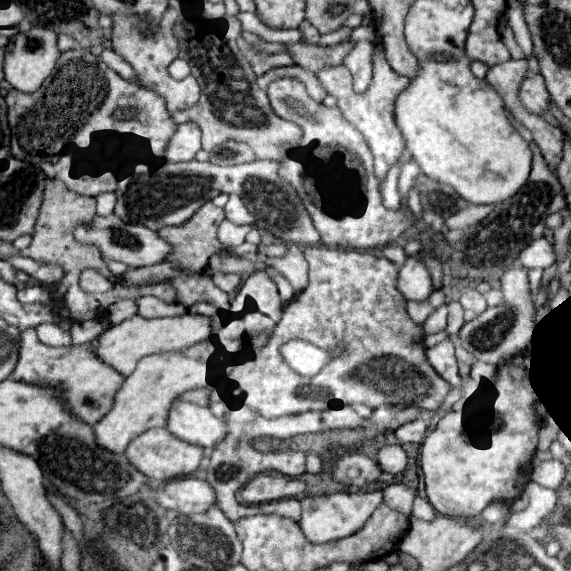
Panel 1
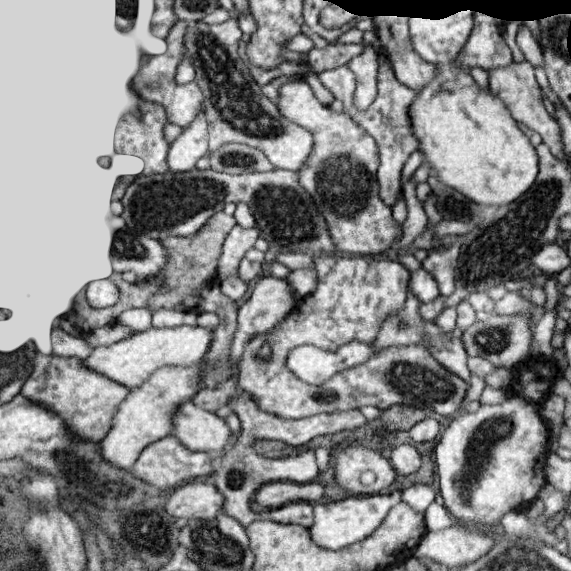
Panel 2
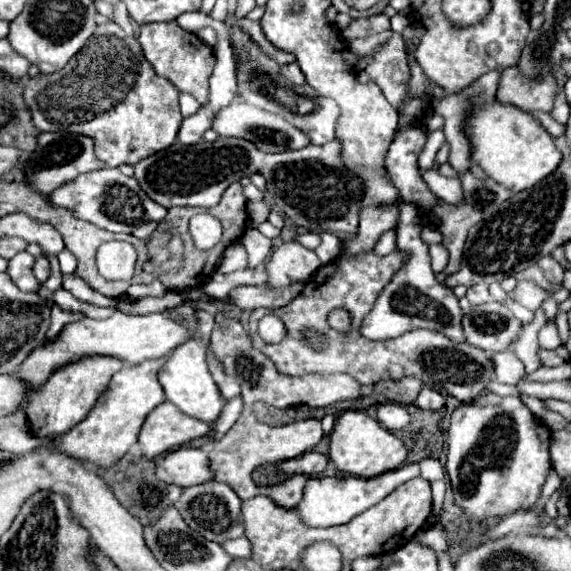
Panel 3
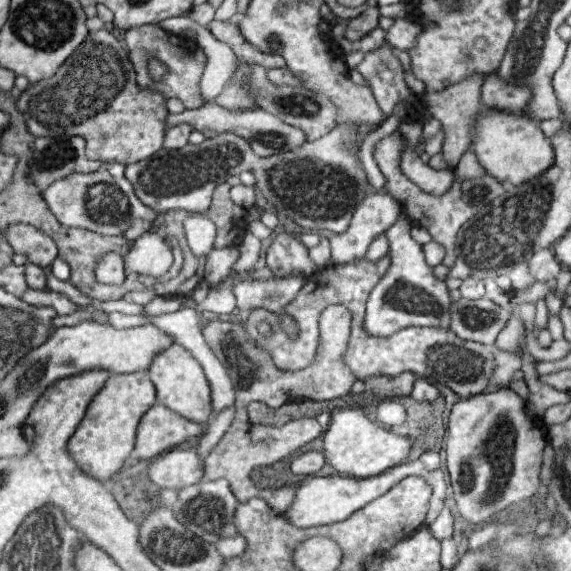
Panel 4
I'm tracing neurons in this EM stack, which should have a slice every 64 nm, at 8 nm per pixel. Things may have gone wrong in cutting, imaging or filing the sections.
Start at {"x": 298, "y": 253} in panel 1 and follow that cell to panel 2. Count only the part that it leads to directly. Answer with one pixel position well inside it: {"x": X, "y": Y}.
{"x": 305, "y": 282}

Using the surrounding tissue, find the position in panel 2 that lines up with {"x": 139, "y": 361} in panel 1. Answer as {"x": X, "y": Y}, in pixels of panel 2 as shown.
{"x": 151, "y": 370}

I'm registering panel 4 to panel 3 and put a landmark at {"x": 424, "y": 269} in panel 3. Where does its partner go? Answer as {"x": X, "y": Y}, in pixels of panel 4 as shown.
{"x": 418, "y": 265}

